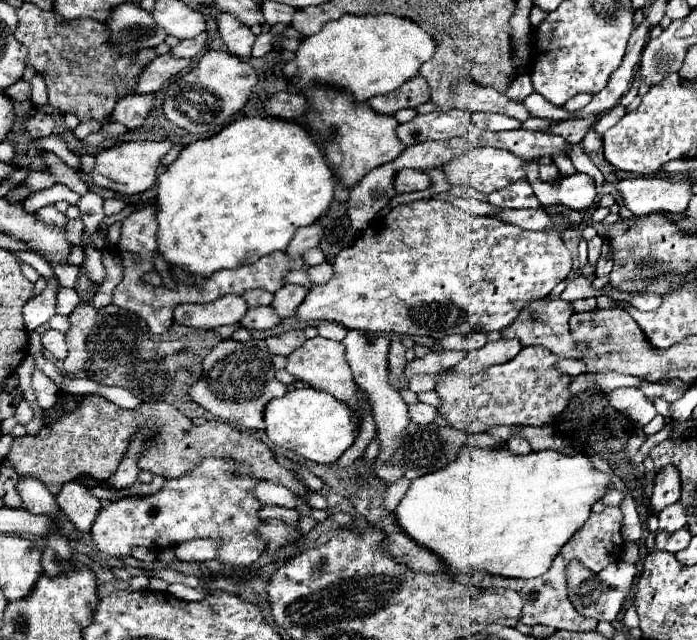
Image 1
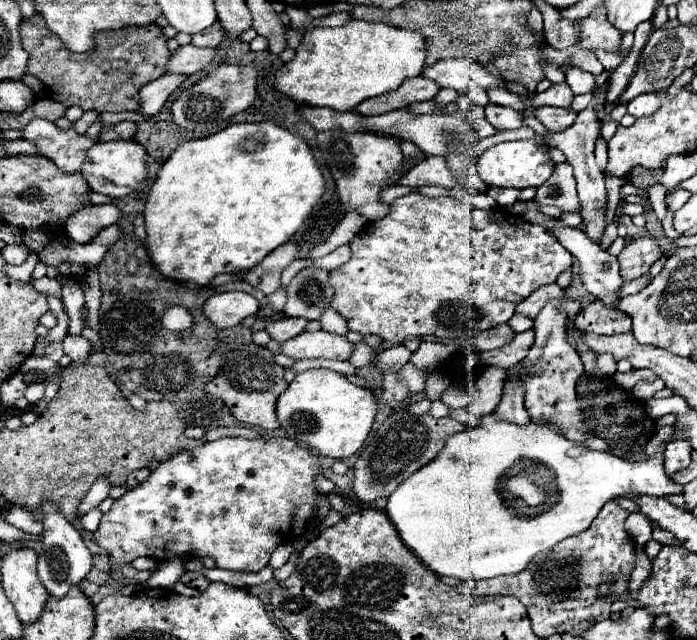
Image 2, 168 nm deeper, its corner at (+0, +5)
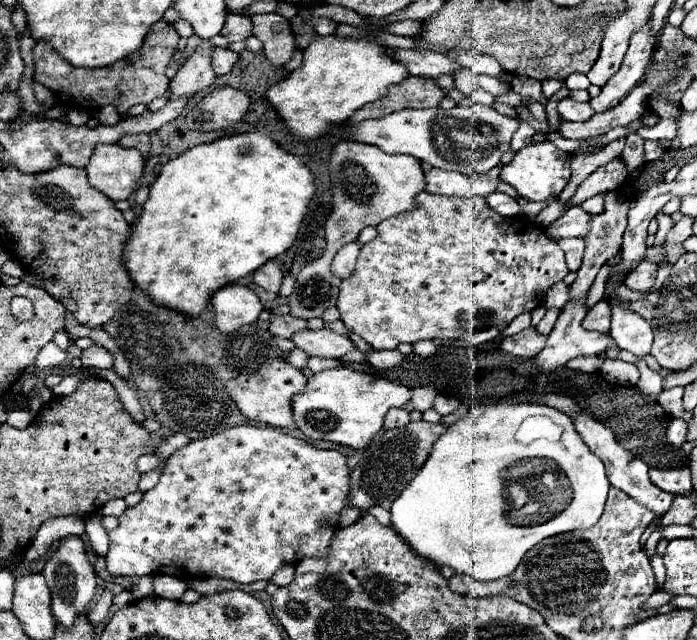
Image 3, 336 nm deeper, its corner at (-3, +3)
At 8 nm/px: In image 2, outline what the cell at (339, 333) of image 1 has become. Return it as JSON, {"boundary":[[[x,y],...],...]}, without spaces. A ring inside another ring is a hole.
{"boundary":[[[332,308],[324,310],[324,314],[320,316],[320,324],[322,324],[322,330],[326,330],[326,332],[334,332],[334,334],[346,334],[348,332],[346,320]]]}

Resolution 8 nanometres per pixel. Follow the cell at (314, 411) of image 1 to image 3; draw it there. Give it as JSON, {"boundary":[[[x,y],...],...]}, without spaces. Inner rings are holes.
{"boundary":[[[333,368],[313,374],[307,380],[305,390],[293,396],[293,420],[309,440],[327,440],[359,450],[383,428],[387,410],[393,406],[405,406],[409,398],[409,388],[399,382],[375,378],[351,368]]]}

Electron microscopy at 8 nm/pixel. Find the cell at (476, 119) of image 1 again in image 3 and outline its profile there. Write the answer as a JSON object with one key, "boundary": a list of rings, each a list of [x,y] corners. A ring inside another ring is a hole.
{"boundary":[[[463,68],[457,76],[455,76],[455,88],[461,91],[465,96],[471,96],[471,92],[479,86],[477,82],[477,74],[469,68]]]}

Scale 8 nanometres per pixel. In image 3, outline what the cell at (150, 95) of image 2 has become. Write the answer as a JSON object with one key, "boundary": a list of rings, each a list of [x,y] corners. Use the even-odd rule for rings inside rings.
{"boundary":[[[203,40],[193,56],[183,64],[183,68],[169,82],[169,100],[179,96],[189,96],[193,92],[205,92],[215,82],[215,72],[211,68],[211,50],[209,40]]]}

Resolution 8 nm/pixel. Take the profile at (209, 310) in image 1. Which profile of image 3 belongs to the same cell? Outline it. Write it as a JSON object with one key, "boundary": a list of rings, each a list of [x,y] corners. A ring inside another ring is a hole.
{"boundary":[[[241,284],[223,286],[213,294],[211,304],[215,310],[215,326],[223,334],[231,334],[245,324],[253,324],[263,310],[257,294]]]}

